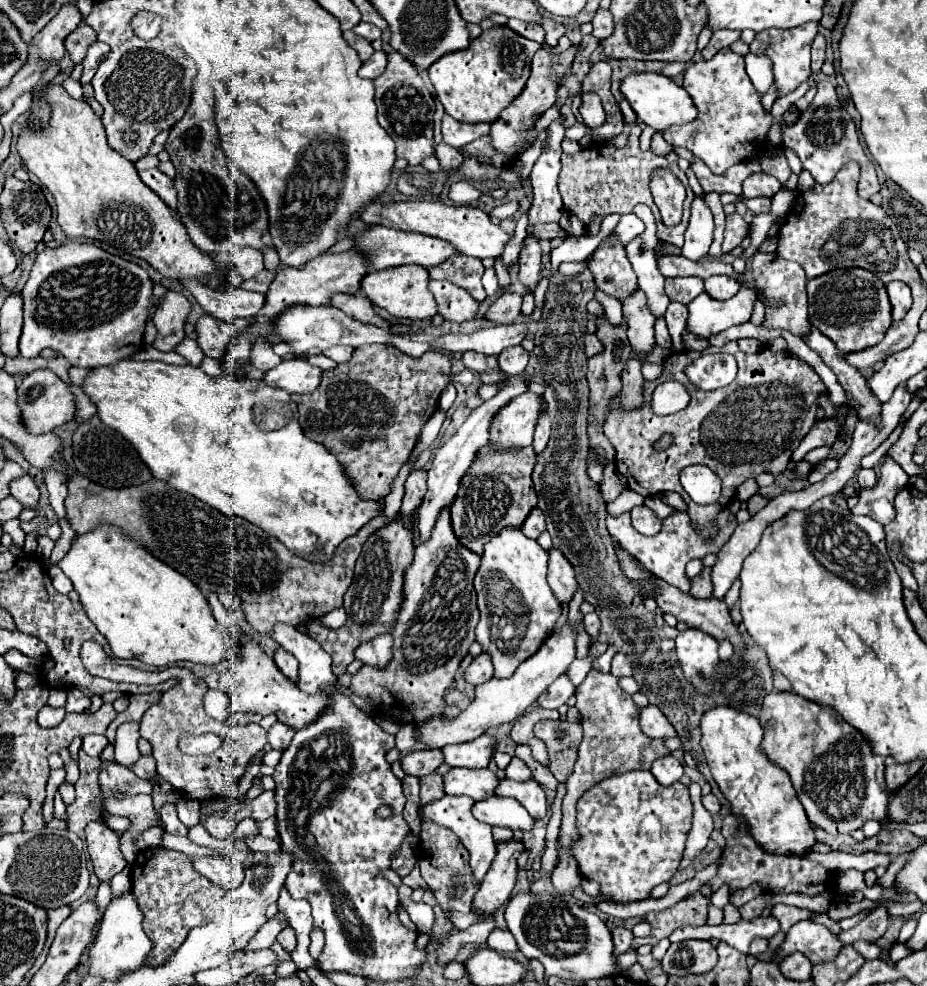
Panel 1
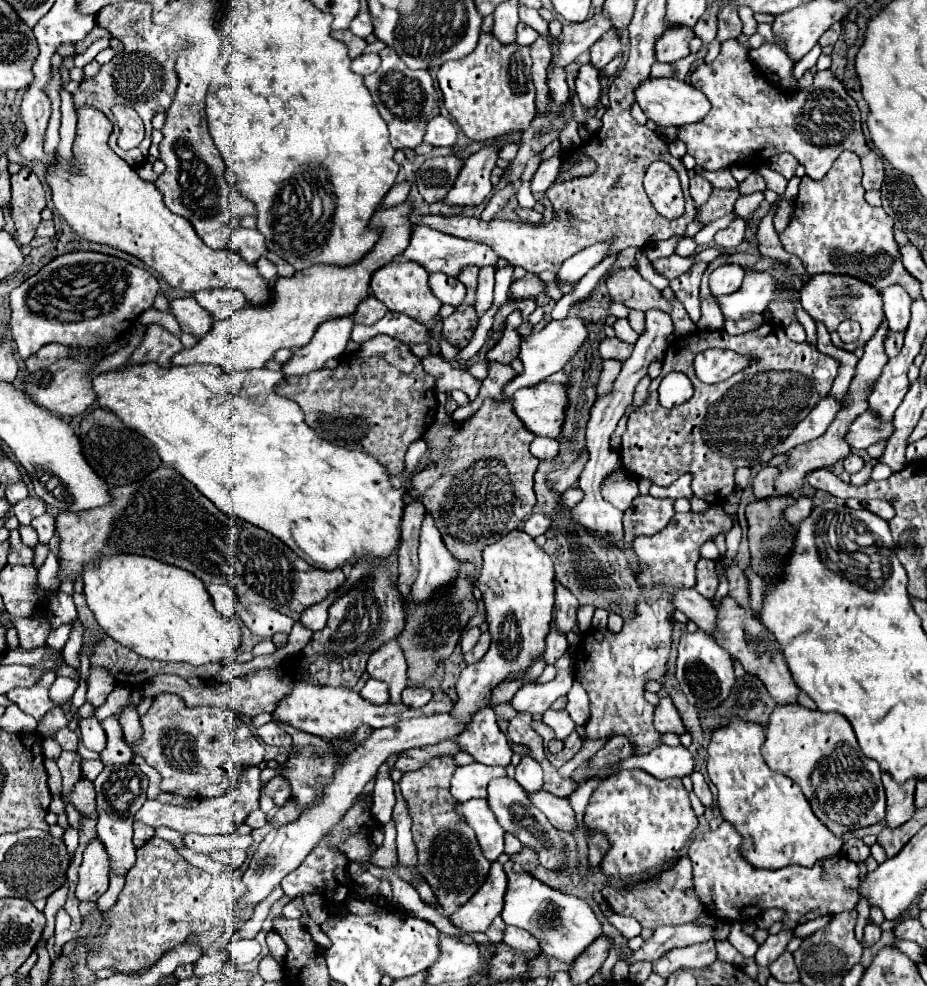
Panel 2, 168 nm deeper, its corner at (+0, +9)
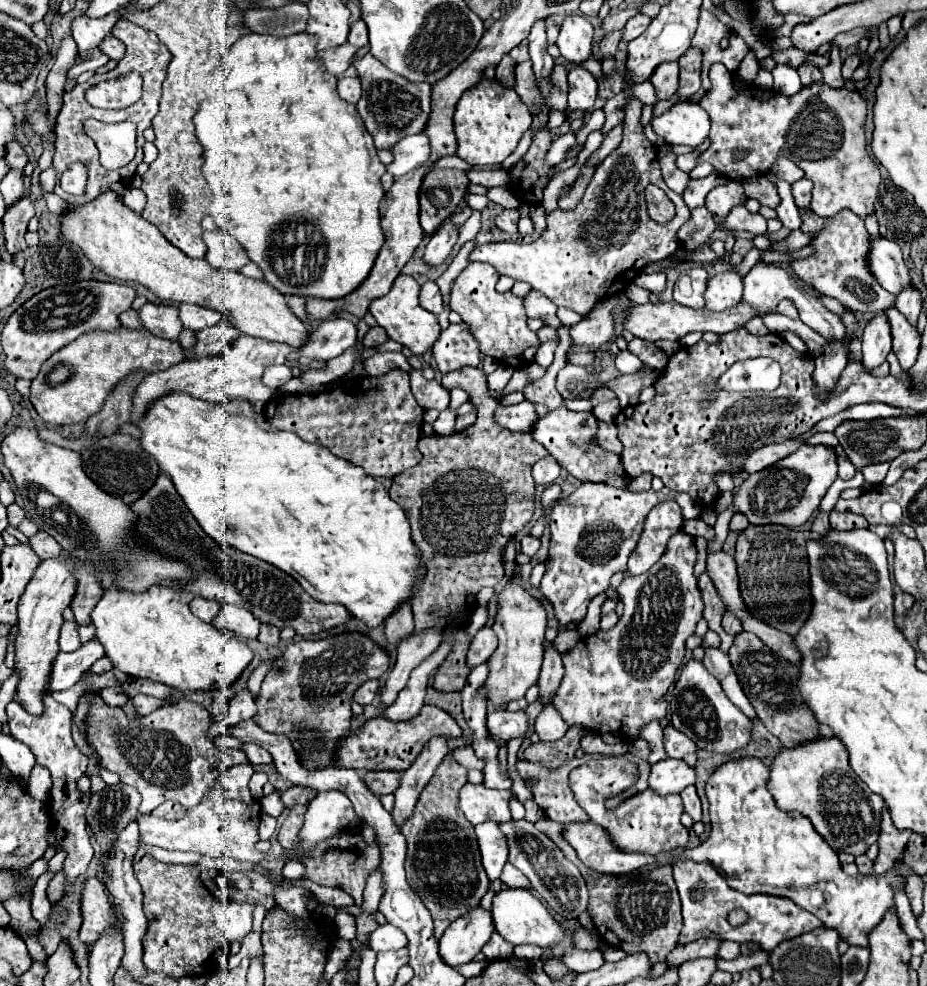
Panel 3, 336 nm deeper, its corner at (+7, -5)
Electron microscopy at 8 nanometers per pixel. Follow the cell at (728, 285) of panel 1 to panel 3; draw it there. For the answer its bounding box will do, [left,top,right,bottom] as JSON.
[705,270,743,312]

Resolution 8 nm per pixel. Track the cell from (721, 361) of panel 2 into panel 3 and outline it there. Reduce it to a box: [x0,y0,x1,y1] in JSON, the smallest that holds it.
[719,358,781,394]

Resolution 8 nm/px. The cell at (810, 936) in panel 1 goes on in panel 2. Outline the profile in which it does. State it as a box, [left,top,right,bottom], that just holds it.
[754,930,794,966]

